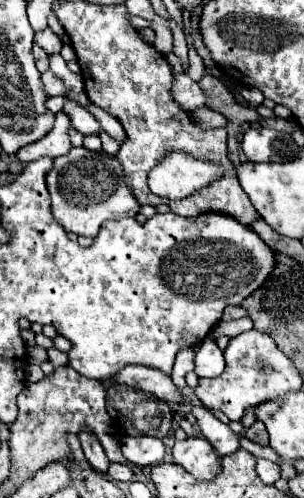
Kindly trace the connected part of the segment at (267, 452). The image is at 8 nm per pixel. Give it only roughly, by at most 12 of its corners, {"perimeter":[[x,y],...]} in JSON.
{"perimeter":[[244,434],[240,446],[256,458],[278,464],[278,456],[270,446],[254,444]]}

